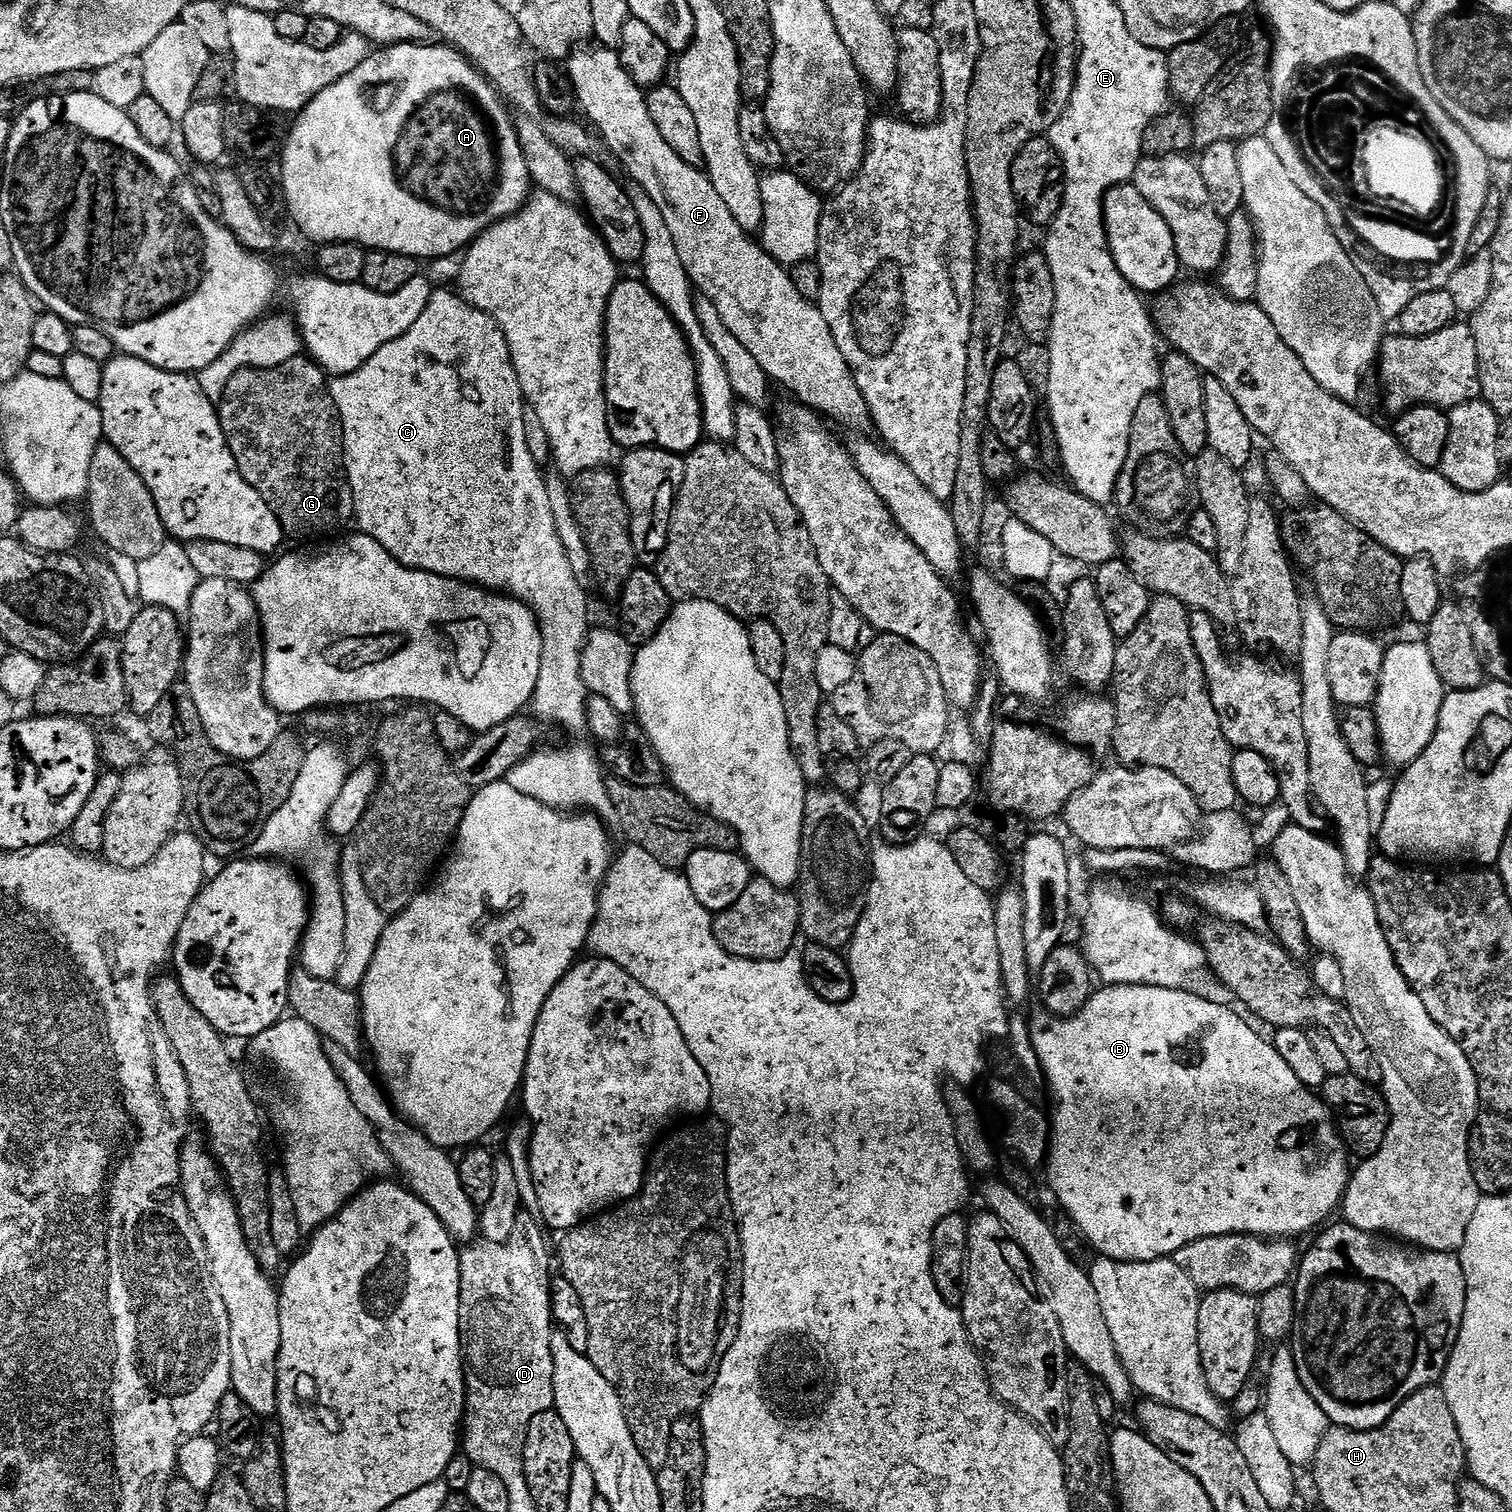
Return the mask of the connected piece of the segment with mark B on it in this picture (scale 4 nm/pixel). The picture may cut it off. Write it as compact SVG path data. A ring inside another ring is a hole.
M1109 984L1097 987L1076 1016L1061 1018L1039 1014L1030 1020L1032 1048L1040 1060L1043 1079L1046 1084L1048 1080L1052 1087L1050 1151L1046 1161L1048 1180L1052 1183L1053 1194L1060 1199L1061 1206L1068 1211L1077 1230L1092 1243L1094 1251L1100 1252L1096 1254L1105 1260L1154 1262L1172 1258L1190 1242L1198 1242L1207 1236L1297 1238L1303 1232L1315 1233L1325 1223L1323 1220L1335 1208L1337 1211L1341 1207L1348 1188L1350 1148L1332 1109L1313 1089L1298 1082L1294 1070L1286 1066L1271 1039L1263 1040L1235 1007L1215 1004L1188 991L1162 986Z

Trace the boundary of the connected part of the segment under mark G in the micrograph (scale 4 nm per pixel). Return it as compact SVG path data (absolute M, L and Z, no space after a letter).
M301 354L290 358L290 362L282 362L282 366L238 370L226 382L218 411L230 454L234 454L242 478L274 510L285 537L320 536L353 519L354 498L344 470L344 427L332 397L329 377L315 360Z

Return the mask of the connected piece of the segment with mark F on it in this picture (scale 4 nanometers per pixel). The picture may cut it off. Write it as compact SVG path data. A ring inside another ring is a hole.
M581 46L568 57L566 71L576 91L579 111L588 115L587 123L596 124L598 136L600 131L609 150L620 156L629 174L636 176L635 183L644 189L654 206L662 210L662 218L666 218L666 226L670 226L674 246L678 246L682 266L686 266L693 289L703 299L714 302L722 322L726 322L726 330L730 330L730 334L734 334L734 338L738 338L738 342L742 342L742 346L754 354L758 366L766 370L769 381L793 392L796 395L793 397L799 403L817 414L828 415L840 424L853 424L856 428L864 423L867 425L870 420L868 407L854 382L854 374L846 358L842 358L842 350L838 350L838 342L834 342L834 334L830 334L830 326L826 326L826 318L822 318L822 310L813 301L802 298L802 294L794 290L791 271L768 255L749 233L742 230L742 226L738 226L738 222L734 222L734 214L730 214L726 202L718 198L718 190L714 190L707 175L700 168L678 158L670 142L665 142L662 134L658 134L658 126L654 126L650 118L645 89L638 87L630 74L626 74L619 51Z

